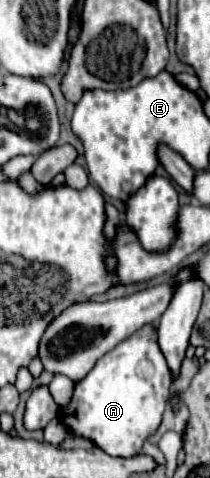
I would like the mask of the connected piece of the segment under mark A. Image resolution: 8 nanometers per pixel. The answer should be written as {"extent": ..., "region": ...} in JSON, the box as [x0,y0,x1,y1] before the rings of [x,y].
{"extent":[59,325,171,457],"region":[[[143,325],[131,337],[107,351],[83,381],[75,383],[71,401],[59,409],[59,419],[69,433],[87,437],[115,457],[133,457],[161,425],[171,389],[171,375],[157,341],[157,327]]]}

